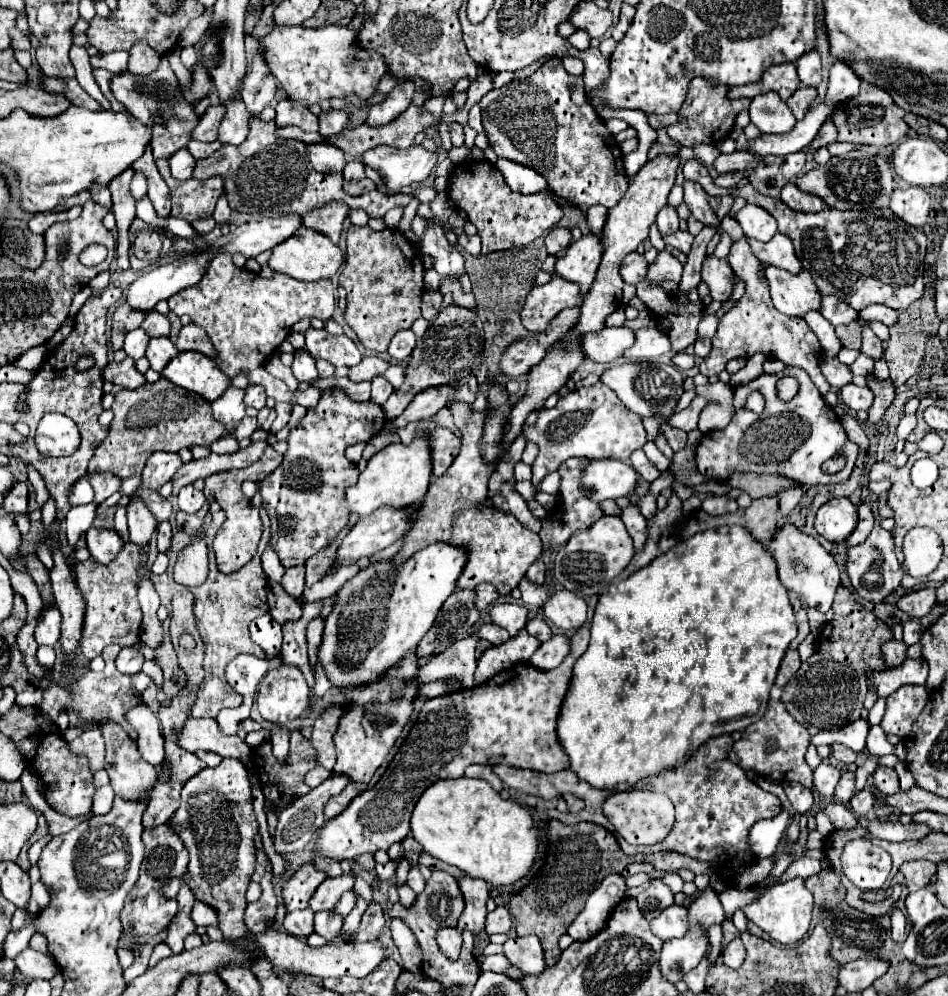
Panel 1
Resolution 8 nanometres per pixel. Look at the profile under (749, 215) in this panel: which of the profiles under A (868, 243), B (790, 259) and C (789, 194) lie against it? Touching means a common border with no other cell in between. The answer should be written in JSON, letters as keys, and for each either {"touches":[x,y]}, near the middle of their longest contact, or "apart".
{"A":{"touches":[767,211]},"B":{"touches":[761,240]},"C":"apart"}

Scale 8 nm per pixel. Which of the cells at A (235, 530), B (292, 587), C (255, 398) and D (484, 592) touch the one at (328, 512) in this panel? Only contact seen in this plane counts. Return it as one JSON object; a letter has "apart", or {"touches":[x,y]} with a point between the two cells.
{"A":{"touches":[273,470]},"B":{"touches":[295,565]},"C":"apart","D":"apart"}

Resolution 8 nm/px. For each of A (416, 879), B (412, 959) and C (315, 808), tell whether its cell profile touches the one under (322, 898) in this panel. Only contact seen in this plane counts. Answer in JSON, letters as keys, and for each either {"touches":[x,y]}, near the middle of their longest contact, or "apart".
{"A":"apart","B":"apart","C":"apart"}

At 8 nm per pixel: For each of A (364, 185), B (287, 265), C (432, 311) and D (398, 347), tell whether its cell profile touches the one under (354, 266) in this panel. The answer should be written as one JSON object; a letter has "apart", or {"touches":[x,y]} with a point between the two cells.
{"A":"apart","B":{"touches":[344,262]},"C":{"touches":[421,302]},"D":{"touches":[394,335]}}

